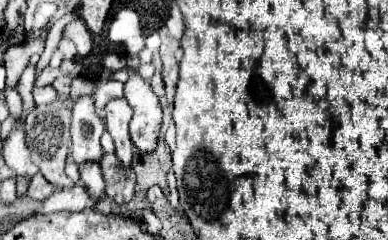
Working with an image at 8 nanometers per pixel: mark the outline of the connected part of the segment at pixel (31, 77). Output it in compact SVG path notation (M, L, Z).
M28 64L20 77L20 84L18 89L18 92L24 103L24 119L35 107L32 96L35 79L35 66Z

